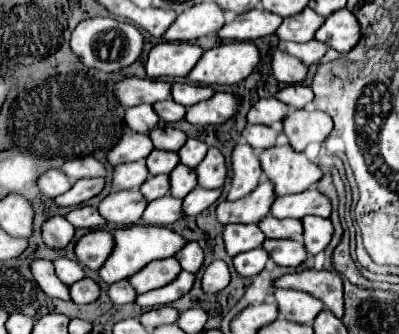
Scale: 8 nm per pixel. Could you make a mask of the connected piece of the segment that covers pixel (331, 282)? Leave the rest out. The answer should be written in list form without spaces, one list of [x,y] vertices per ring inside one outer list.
[[[329,270],[293,272],[275,280],[275,286],[307,292],[319,298],[325,304],[325,308],[331,310],[337,318],[343,318],[343,282],[337,272],[329,272]]]

